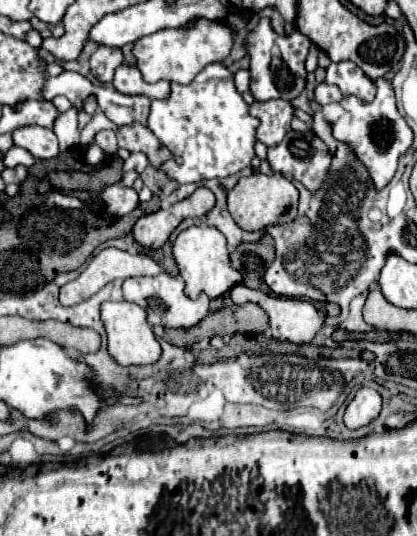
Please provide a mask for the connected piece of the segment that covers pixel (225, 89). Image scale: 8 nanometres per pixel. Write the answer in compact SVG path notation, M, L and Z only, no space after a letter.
M209 64L203 68L191 84L171 84L171 96L167 100L153 100L151 102L151 114L149 114L149 130L183 162L175 164L169 160L163 164L163 172L177 180L179 184L191 184L199 180L209 178L227 178L231 174L237 174L239 170L247 168L251 158L255 156L253 144L255 144L255 128L259 126L259 120L255 120L249 114L249 106L241 98L241 94L235 88L233 72L223 64Z

